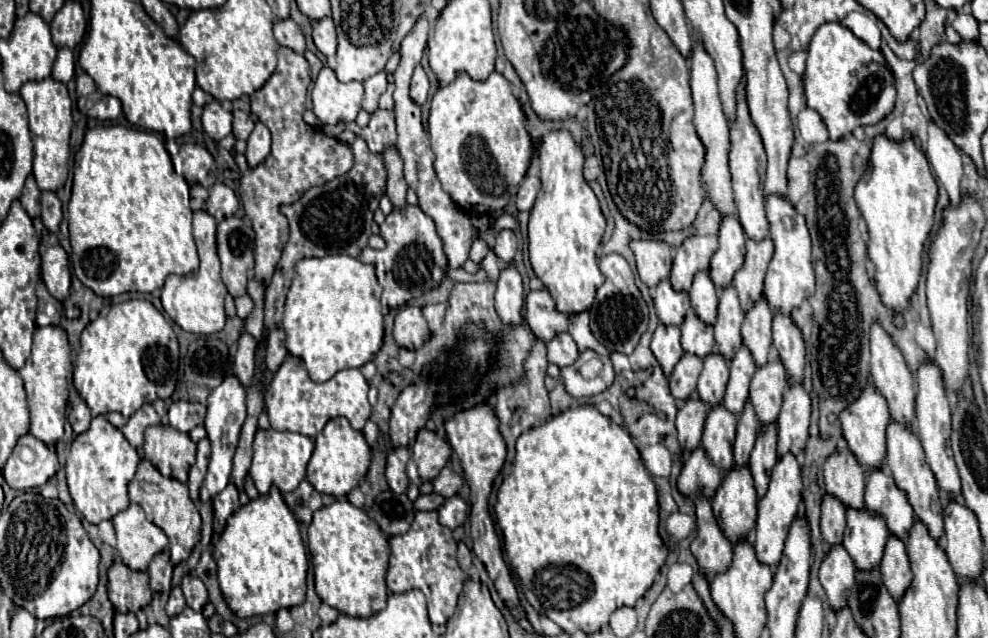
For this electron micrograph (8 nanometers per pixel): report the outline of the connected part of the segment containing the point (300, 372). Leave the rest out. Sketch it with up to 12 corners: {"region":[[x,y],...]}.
{"region":[[288,357],[266,393],[272,429],[316,437],[332,417],[362,429],[368,383],[344,369],[314,383]]}

